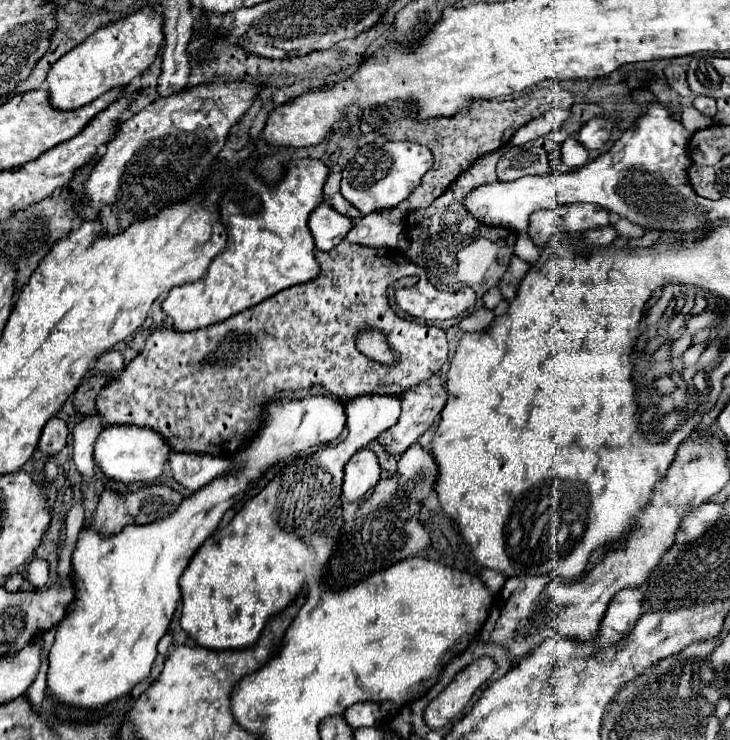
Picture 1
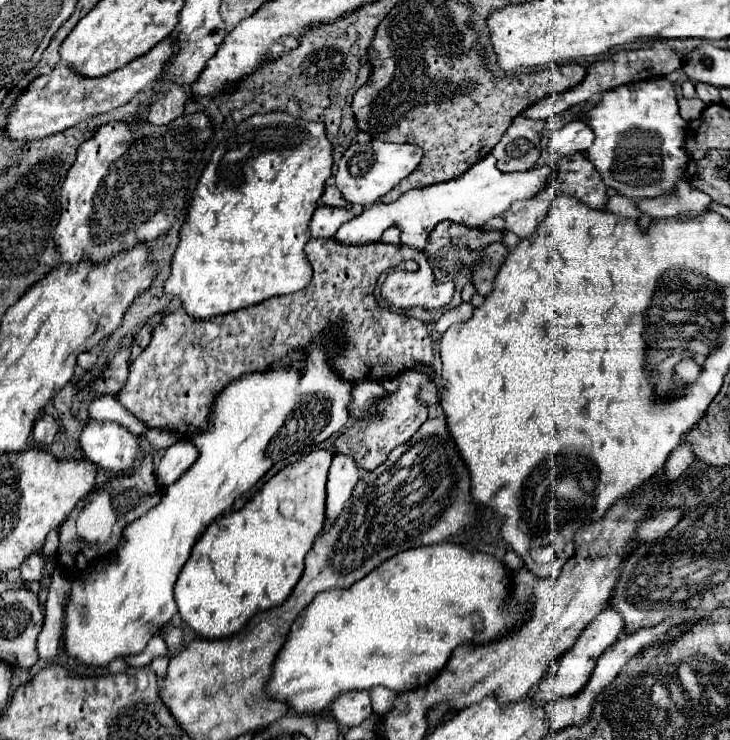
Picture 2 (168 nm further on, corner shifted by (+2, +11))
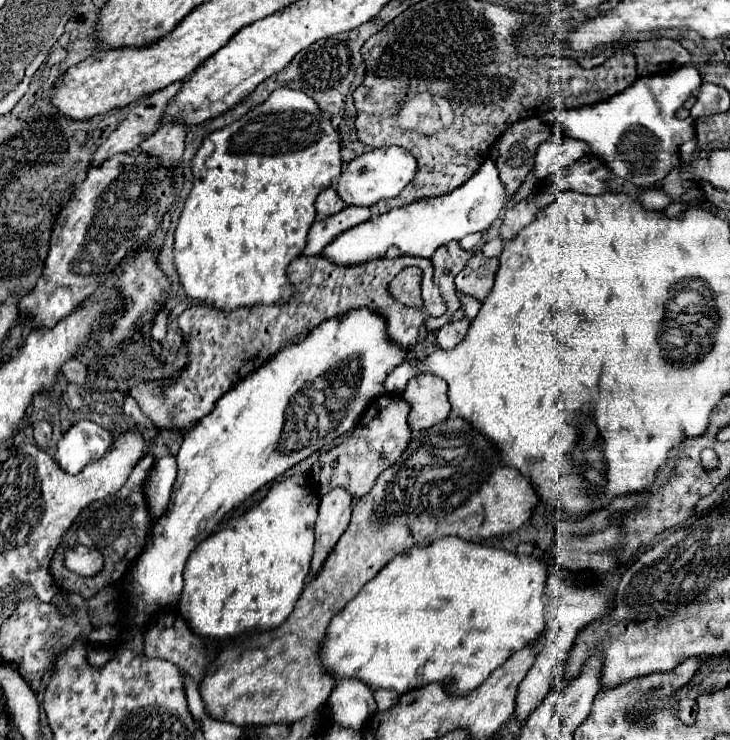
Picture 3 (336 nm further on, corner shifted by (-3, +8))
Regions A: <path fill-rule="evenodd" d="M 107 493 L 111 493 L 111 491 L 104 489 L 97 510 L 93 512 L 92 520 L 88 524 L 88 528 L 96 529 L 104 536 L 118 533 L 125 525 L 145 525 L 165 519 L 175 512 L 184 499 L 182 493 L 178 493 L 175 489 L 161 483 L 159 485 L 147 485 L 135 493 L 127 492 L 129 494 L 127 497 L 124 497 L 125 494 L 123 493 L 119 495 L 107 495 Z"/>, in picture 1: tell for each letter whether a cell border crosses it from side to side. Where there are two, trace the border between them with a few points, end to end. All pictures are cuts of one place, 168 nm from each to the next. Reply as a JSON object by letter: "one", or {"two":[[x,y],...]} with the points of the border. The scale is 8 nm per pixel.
{"A":"one"}

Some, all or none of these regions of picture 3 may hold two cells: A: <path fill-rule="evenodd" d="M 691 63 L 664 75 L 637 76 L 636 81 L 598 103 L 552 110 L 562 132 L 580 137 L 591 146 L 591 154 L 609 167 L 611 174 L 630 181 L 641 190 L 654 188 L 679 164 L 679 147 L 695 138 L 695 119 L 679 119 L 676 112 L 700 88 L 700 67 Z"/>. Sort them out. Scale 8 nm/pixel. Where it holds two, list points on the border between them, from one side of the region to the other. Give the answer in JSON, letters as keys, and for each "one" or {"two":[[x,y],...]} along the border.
{"A":"one"}

